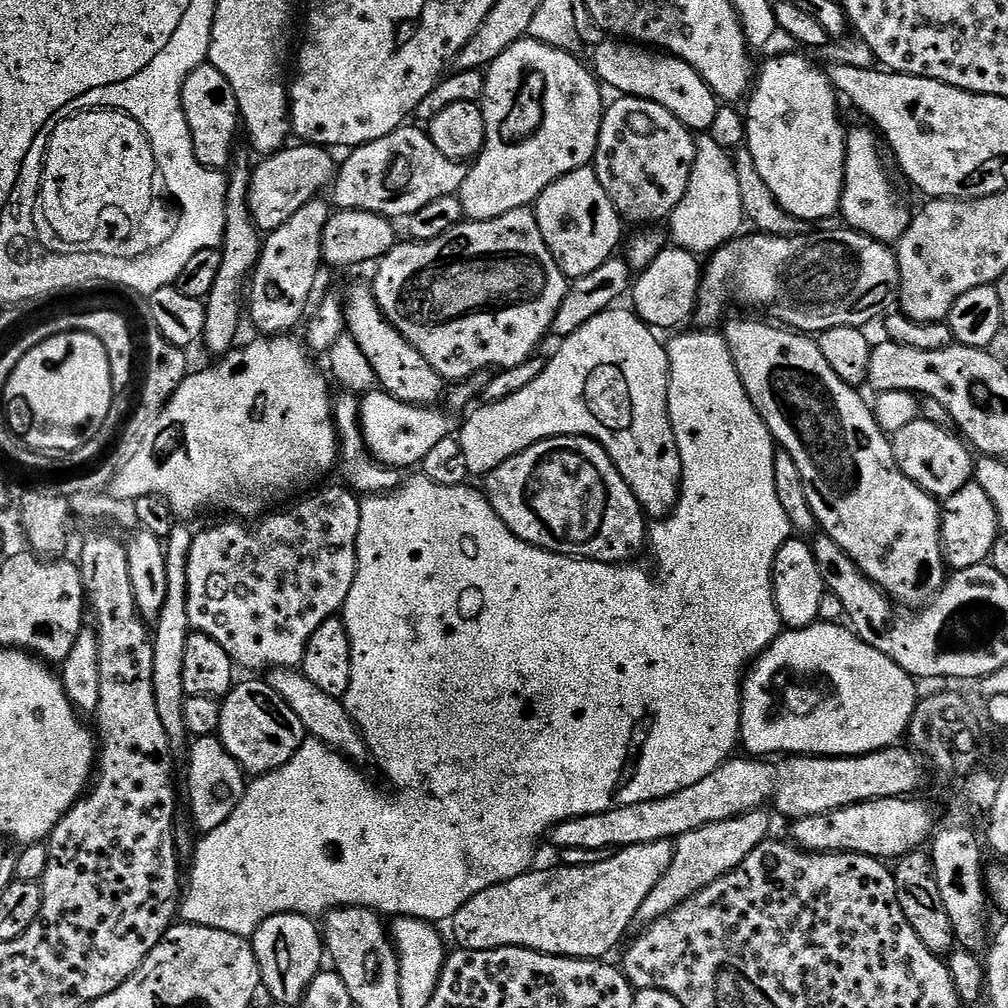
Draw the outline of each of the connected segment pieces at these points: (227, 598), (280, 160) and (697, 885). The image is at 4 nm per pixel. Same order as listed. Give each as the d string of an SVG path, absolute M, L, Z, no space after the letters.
M321 487L319 490L316 490L321 490L321 492L313 491L311 494L297 499L295 503L288 506L293 506L293 508L285 507L283 509L283 511L285 510L284 513L276 510L252 523L232 522L236 524L216 524L213 528L206 529L205 532L197 531L195 533L193 544L190 546L188 566L189 626L192 632L201 632L210 638L214 638L214 642L218 642L218 646L222 646L222 650L226 650L226 654L230 654L233 665L240 667L241 664L242 667L249 668L252 671L249 673L252 674L264 674L273 668L299 669L303 665L306 646L310 642L314 630L318 630L318 626L322 626L322 622L333 619L343 609L346 598L350 594L350 586L354 586L356 543L358 542L358 522L360 521L360 500L358 499L357 493L349 490L347 487L339 487Z
M303 142L293 146L285 146L278 152L271 153L260 165L252 168L252 181L248 191L248 209L252 221L261 233L267 234L278 230L282 222L286 222L292 215L298 214L302 206L317 199L320 192L333 183L338 171L337 161L332 161L333 153L327 147L306 144Z
M764 810L744 812L740 816L732 816L729 820L707 824L698 830L690 830L690 834L682 834L675 841L672 861L666 869L666 874L658 878L658 886L654 886L654 890L646 894L646 902L638 906L635 923L640 926L652 924L667 912L673 912L682 902L706 890L706 886L710 886L718 878L734 871L760 843L769 839L766 813Z

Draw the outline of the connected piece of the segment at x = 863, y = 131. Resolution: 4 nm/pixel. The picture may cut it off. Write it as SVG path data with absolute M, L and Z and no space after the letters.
M871 127L868 128L856 128L853 132L851 129L847 133L848 145L846 146L846 166L844 167L844 189L840 199L839 215L844 216L843 223L851 228L853 232L861 232L870 238L892 246L900 241L902 234L907 230L910 211L908 212L907 206L900 201L900 196L896 193L896 184L892 181L891 174L888 173L888 164L884 161L883 154L880 153L882 144L877 133Z

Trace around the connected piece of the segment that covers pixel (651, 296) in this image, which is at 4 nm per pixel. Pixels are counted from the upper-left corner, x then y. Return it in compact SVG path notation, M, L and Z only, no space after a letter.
M675 246L665 247L654 262L635 277L630 288L631 307L637 316L653 330L676 328L693 319L696 311L696 295L700 292L702 264L693 253Z

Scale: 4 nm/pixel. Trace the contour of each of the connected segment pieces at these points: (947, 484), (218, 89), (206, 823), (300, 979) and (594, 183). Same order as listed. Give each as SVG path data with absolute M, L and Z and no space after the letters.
M921 418L898 430L894 434L892 449L902 474L934 497L947 498L958 494L958 490L973 479L974 456L969 445L955 431L929 420Z
M207 62L197 66L186 78L180 95L182 110L190 126L190 138L194 142L194 154L202 166L213 170L224 170L229 167L232 154L232 143L236 140L236 128L241 127L240 107L234 98L230 82Z
M219 735L195 737L187 754L188 808L192 811L192 820L200 827L201 833L213 832L230 818L230 814L234 814L238 802L244 797L246 773L226 750Z
M297 912L271 916L258 926L250 943L260 967L263 991L268 991L280 1004L299 1005L310 982L322 970L323 964L320 963L326 960L326 949L317 921Z
M595 167L579 168L562 178L558 178L537 198L534 205L538 230L542 230L542 238L550 250L552 257L558 262L558 266L568 277L569 281L580 280L586 274L594 274L598 266L602 266L607 260L613 259L612 252L621 247L620 227L622 221L618 210L614 210L614 202L606 198L606 190L602 190L602 182L598 182L598 174Z

